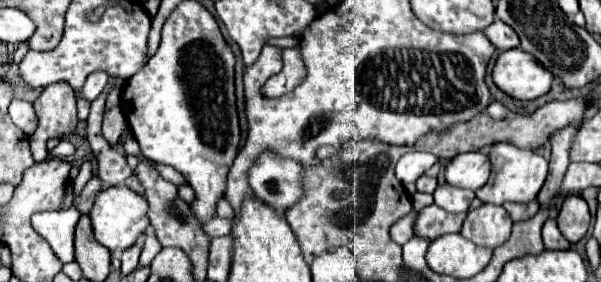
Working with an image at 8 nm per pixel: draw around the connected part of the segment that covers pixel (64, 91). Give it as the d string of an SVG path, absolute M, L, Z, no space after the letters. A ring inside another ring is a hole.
M66 82L50 84L44 88L40 98L34 102L38 114L38 128L30 136L30 149L35 162L46 159L46 142L50 138L68 138L76 132L78 114L76 114L76 96Z

